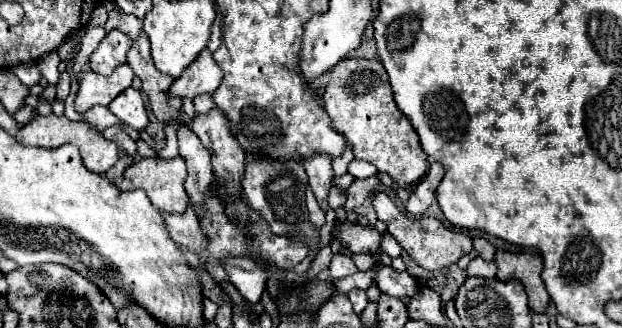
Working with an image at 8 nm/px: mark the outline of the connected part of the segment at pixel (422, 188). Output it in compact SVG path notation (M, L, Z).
M433 162L429 166L429 172L415 184L415 188L413 188L413 192L405 204L409 214L421 216L431 206L431 202L435 200L435 190L437 190L439 182L443 180L443 176L445 176L443 166L439 162Z

